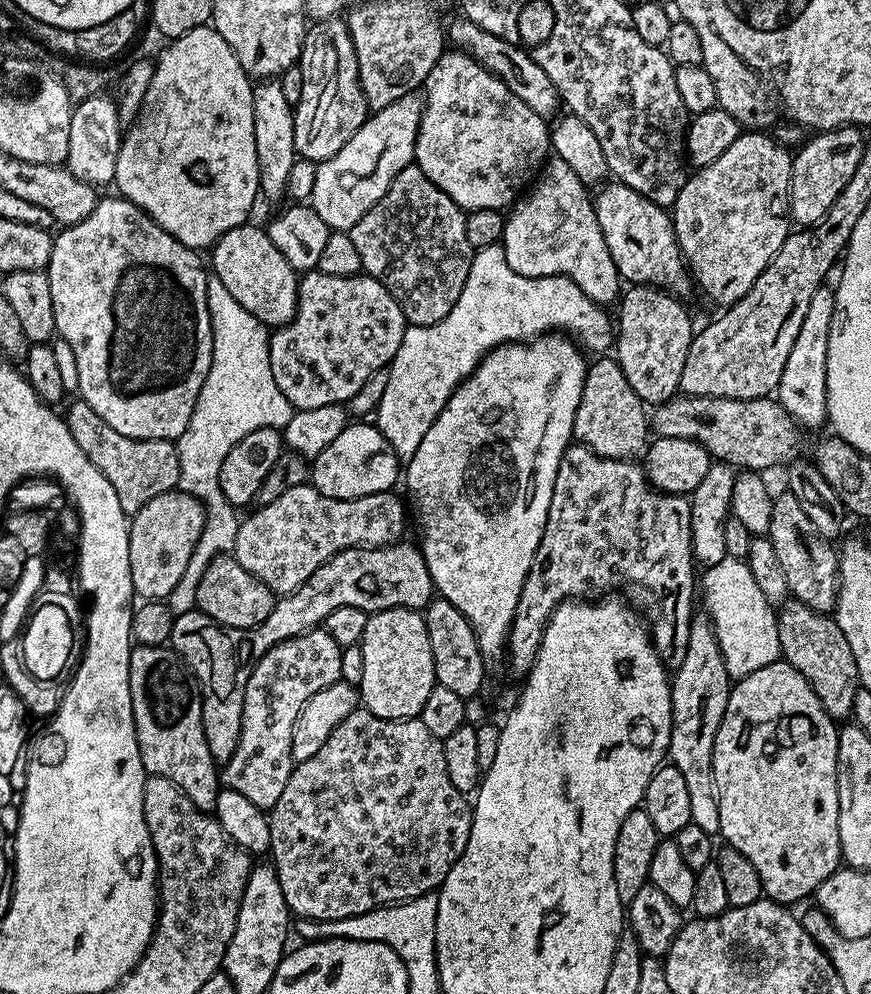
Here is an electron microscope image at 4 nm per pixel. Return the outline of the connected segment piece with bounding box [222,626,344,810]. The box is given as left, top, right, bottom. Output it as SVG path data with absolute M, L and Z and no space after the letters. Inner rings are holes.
M322 626L311 628L301 636L290 638L262 654L262 658L254 666L250 674L250 682L246 682L244 705L240 711L240 736L234 754L222 766L223 787L238 790L245 798L250 798L254 806L271 810L278 802L282 790L286 790L286 782L290 782L290 774L294 767L292 743L294 742L294 722L298 722L298 714L302 714L302 706L318 694L326 686L342 679L340 672L344 668L344 660L340 657L342 648Z

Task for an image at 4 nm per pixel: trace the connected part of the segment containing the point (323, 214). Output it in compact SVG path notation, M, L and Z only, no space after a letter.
M419 95L398 98L398 102L390 102L390 106L375 109L338 154L317 163L310 203L329 229L351 230L358 218L362 218L362 214L366 214L366 210L390 190L390 182L394 182L397 174L415 161L416 139L423 113L424 102Z

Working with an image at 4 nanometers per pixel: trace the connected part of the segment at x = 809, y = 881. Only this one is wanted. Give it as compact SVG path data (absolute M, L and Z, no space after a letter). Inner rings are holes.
M783 658L775 660L770 666L762 666L762 670L754 670L754 674L750 674L746 678L735 681L732 684L732 693L728 696L726 702L726 714L722 714L722 726L718 726L718 734L714 738L714 782L716 783L716 797L718 798L718 822L720 823L719 839L724 839L723 843L727 847L738 850L738 854L746 854L746 858L750 858L750 866L754 866L754 870L758 870L758 878L764 887L763 895L767 899L776 901L777 904L785 906L793 906L799 900L804 900L813 895L818 886L822 886L822 882L826 882L826 878L830 878L830 874L834 874L837 868L841 867L842 857L840 854L840 835L838 834L838 778L836 777L836 763L838 762L838 731L837 721L831 720L826 714L826 710L822 706L822 702L818 702L818 698L814 694L814 690L810 686L810 682L806 682L806 678L802 678L802 674L798 674L798 670L794 670L794 666L790 666Z

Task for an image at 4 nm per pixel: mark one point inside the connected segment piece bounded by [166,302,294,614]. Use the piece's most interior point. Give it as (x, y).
(239, 396)

